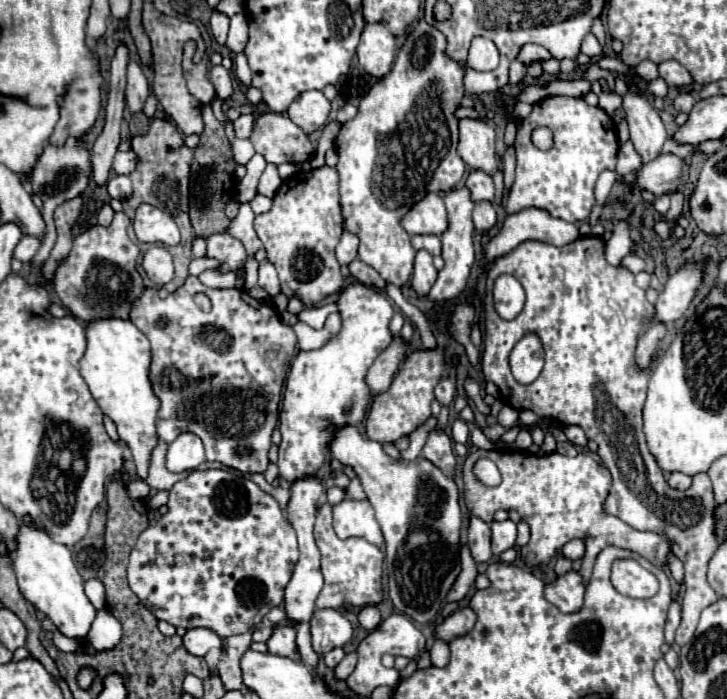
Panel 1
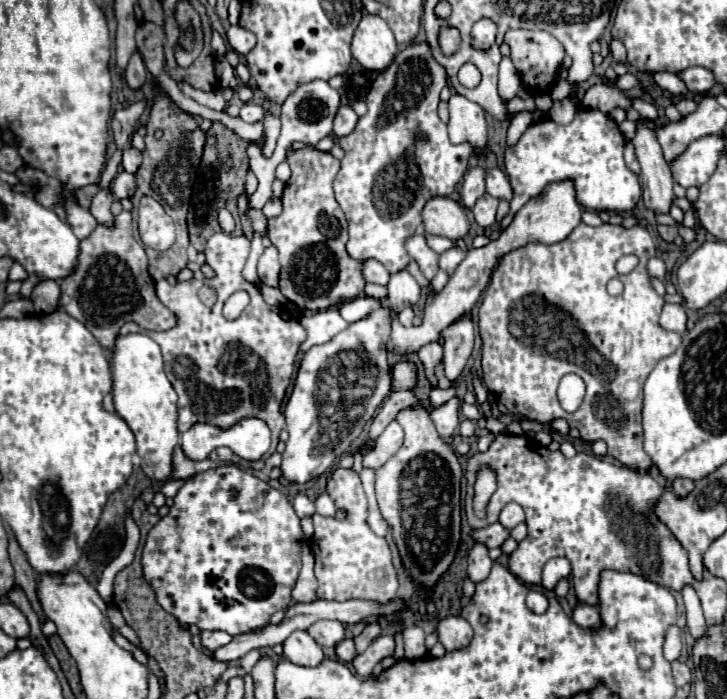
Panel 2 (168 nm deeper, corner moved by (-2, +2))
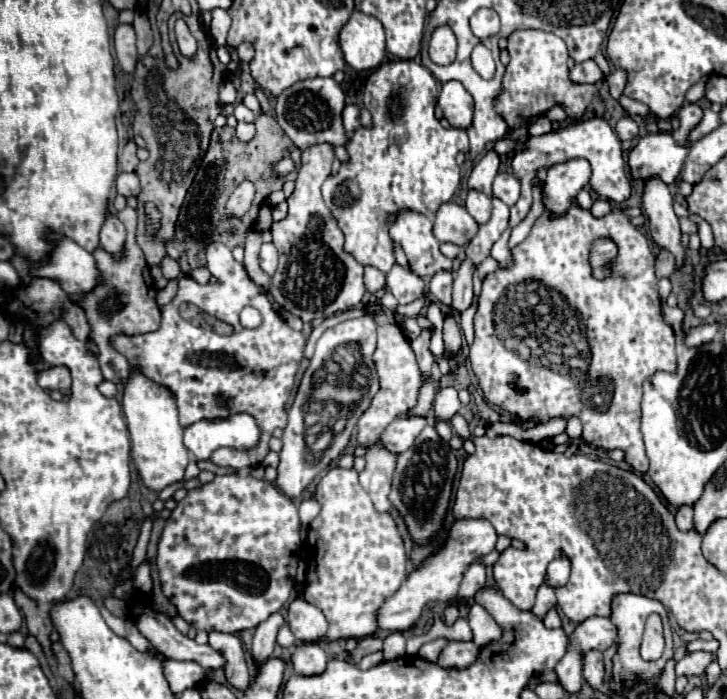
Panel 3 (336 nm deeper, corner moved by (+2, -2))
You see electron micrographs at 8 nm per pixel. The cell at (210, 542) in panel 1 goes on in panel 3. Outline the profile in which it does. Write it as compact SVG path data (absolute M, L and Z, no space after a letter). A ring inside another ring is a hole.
M246 472L214 476L212 482L188 490L166 520L156 554L162 592L196 630L238 634L256 628L270 614L280 612L290 598L300 542L298 508L274 484L256 480Z

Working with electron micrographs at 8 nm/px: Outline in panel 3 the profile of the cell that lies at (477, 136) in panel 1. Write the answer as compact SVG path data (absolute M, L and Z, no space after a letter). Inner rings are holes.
M452 80L448 84L442 84L438 104L444 112L444 118L450 122L450 126L460 130L468 130L472 126L474 100L460 82Z

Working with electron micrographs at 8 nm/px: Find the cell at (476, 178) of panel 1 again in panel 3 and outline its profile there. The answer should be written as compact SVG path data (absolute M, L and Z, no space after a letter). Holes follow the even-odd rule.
M498 174L492 184L492 194L494 194L494 198L502 200L504 204L514 206L520 196L520 184L512 174Z

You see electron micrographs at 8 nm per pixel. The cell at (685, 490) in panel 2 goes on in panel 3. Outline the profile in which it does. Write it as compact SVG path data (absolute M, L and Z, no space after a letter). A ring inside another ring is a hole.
M678 506L678 512L676 512L676 526L680 530L692 530L692 506Z

